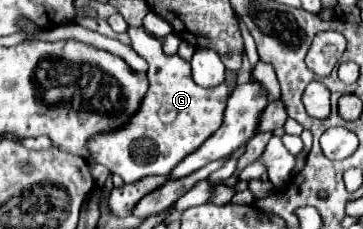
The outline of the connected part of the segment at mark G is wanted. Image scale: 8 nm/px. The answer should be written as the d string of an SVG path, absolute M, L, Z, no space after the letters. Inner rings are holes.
M129 28L131 46L149 62L149 92L141 102L141 110L121 130L113 134L101 134L89 142L93 152L93 164L107 166L113 174L119 174L123 182L137 182L137 178L151 174L171 174L171 170L191 152L195 152L223 122L225 100L229 90L225 84L215 88L201 88L191 78L191 66L179 54L167 56L161 50L161 42L151 38L145 28ZM223 90L223 100L209 104L209 92Z

